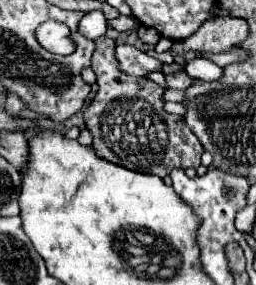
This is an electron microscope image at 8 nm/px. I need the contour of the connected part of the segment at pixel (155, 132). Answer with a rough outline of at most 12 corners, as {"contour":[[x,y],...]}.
{"contour":[[95,39],[99,91],[83,113],[95,153],[167,177],[203,145],[165,89],[127,75]]}

